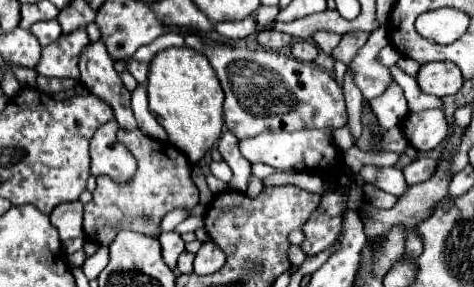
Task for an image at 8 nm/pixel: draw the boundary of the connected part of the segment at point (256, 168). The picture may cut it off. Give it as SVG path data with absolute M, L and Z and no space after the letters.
M258 163L258 165L252 165L252 173L254 173L256 177L260 177L260 179L266 179L266 177L270 177L270 175L274 175L274 173L296 175L298 171L278 171L278 169L274 169L274 167L268 167L268 165L262 165L262 163Z

